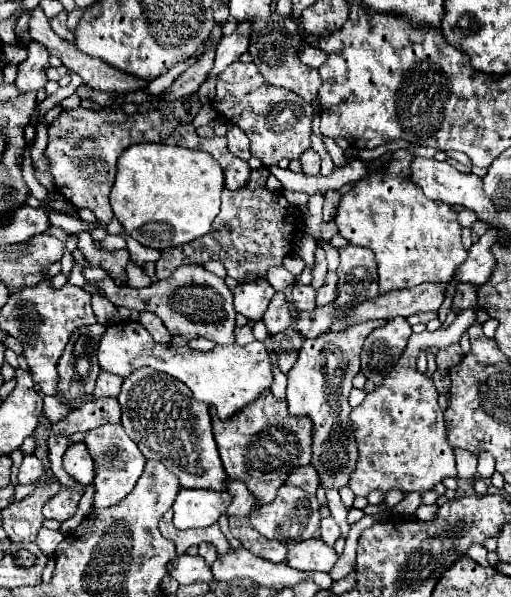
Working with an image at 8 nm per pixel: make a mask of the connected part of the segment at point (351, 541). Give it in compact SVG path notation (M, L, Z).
M364 515L358 523L354 523L354 525L350 527L350 533L348 533L348 537L346 537L344 553L338 557L334 569L330 571L330 577L332 577L334 581L338 581L338 579L342 579L342 577L346 577L348 573L354 571L354 565L356 565L356 541L358 541L360 533L362 533L366 527L372 527L372 525L378 523L378 521L380 521L380 517L376 517L376 515Z

